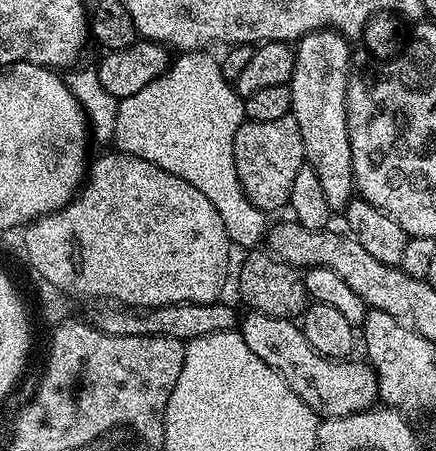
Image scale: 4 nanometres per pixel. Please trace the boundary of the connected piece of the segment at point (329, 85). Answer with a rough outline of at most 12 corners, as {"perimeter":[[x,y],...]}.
{"perimeter":[[296,41],[291,115],[334,214],[355,199],[350,41]]}

